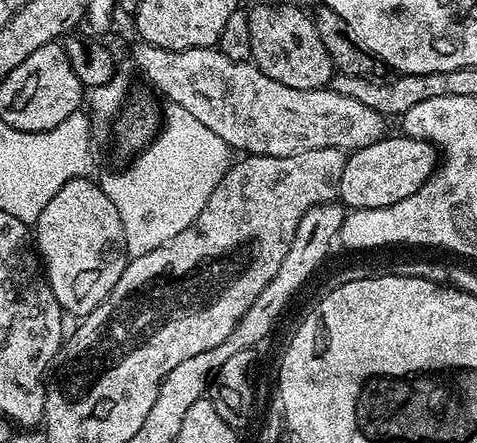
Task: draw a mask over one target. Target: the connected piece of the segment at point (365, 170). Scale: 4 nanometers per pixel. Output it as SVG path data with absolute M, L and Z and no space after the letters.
M386 135L365 148L348 153L343 166L343 178L339 182L339 200L346 209L375 210L383 206L395 206L395 202L411 198L419 186L433 177L439 163L437 147L426 140L396 135Z

